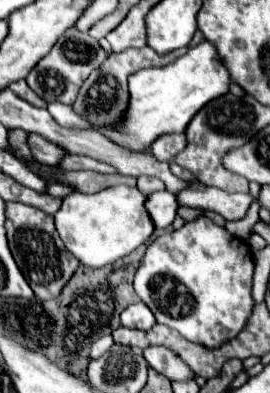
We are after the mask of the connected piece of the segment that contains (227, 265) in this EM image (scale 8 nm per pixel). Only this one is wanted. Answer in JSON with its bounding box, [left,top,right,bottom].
[134,218,254,348]

